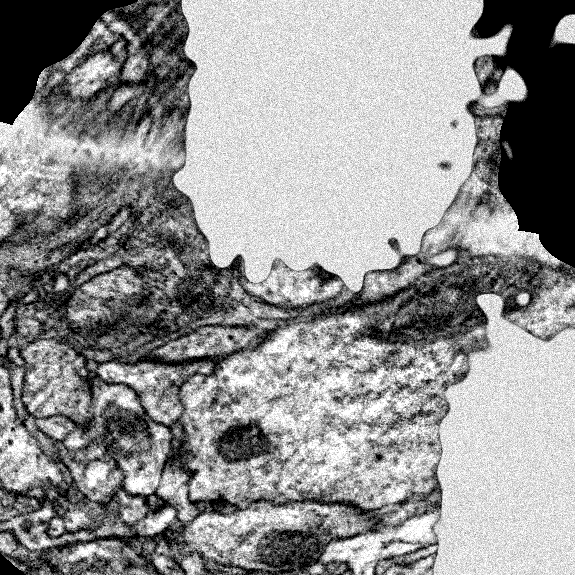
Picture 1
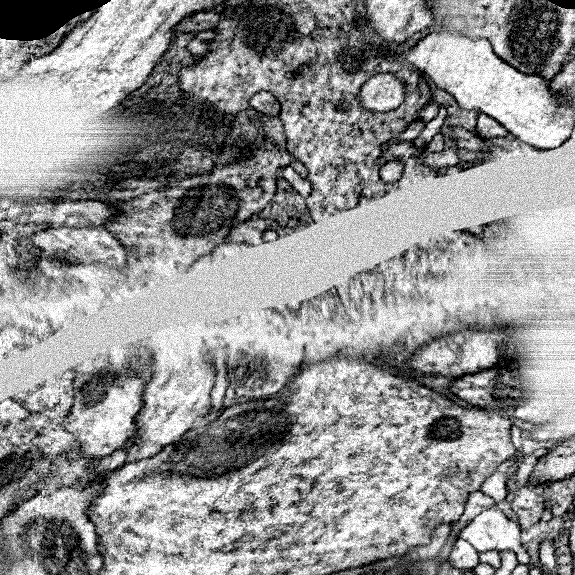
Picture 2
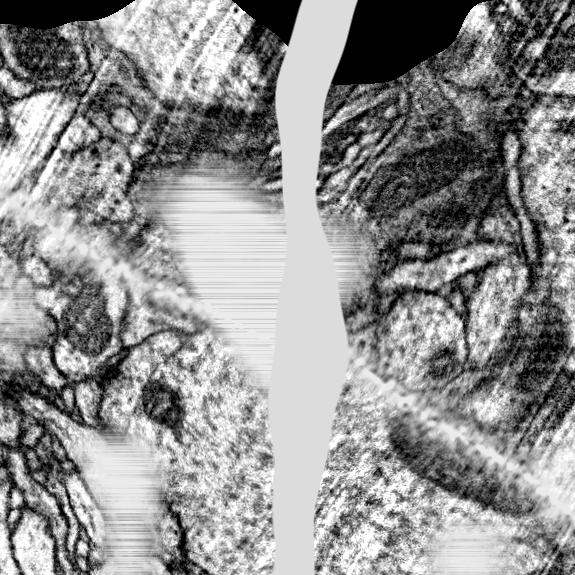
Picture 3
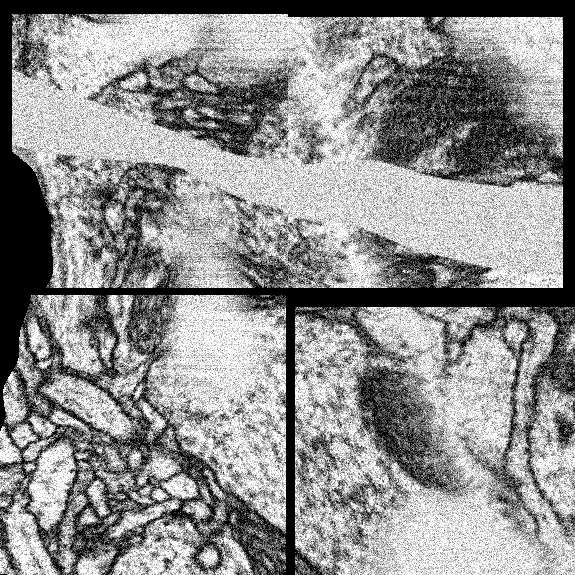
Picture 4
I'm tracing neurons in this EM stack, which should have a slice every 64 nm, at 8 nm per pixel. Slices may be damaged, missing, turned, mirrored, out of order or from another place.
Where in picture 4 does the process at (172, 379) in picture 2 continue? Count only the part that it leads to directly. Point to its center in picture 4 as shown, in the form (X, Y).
(481, 387)

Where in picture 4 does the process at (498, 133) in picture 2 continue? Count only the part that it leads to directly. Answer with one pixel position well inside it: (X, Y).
(132, 83)

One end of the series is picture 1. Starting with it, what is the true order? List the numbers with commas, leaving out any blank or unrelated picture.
1, 3, 4, 2

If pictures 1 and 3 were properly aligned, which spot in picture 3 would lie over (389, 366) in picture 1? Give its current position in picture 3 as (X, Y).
(379, 469)

